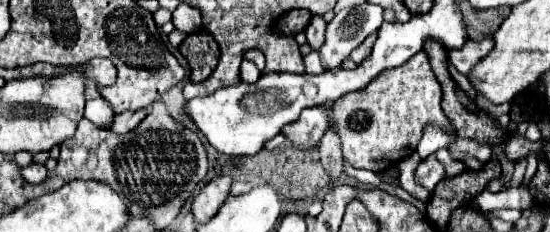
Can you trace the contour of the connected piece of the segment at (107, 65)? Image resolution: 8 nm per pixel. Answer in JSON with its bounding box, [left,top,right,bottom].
[84,58,117,100]

